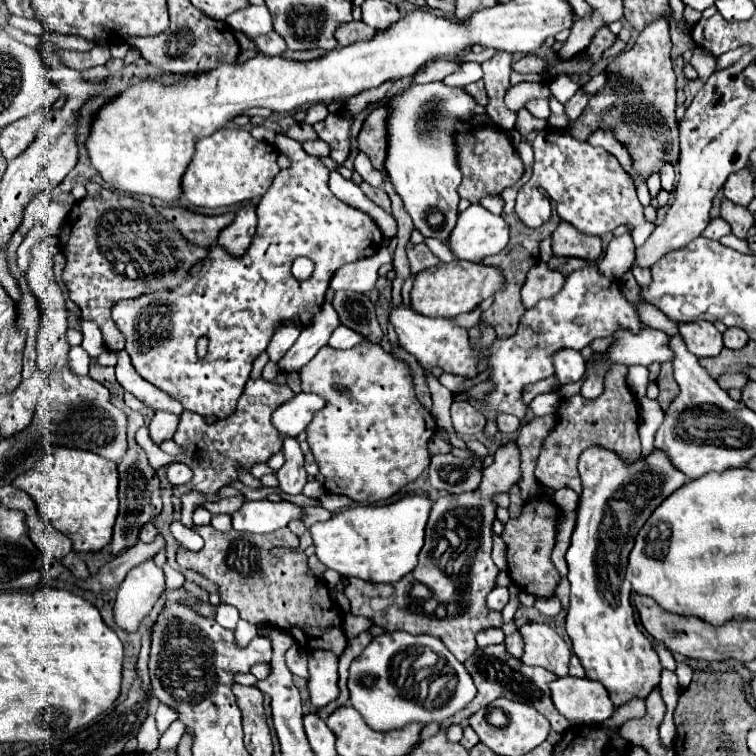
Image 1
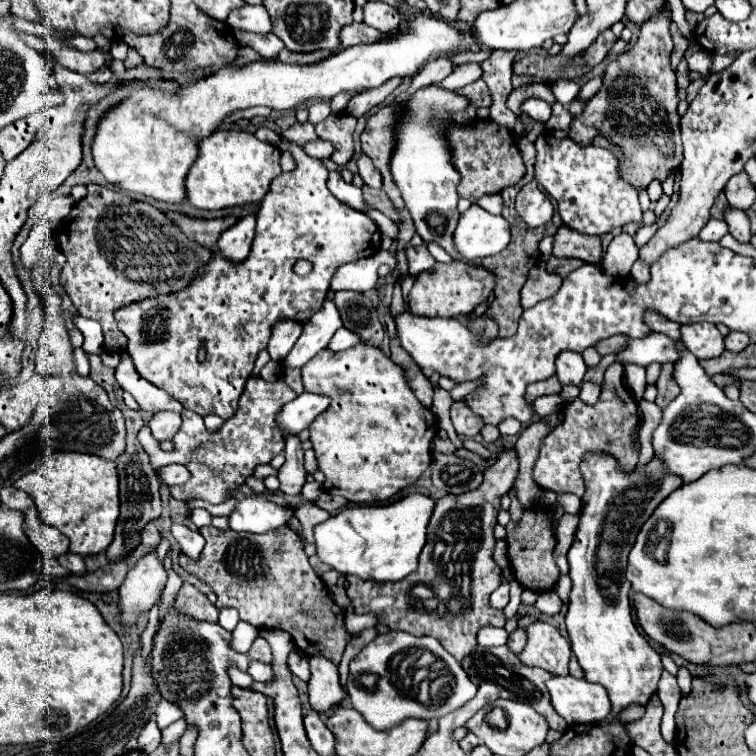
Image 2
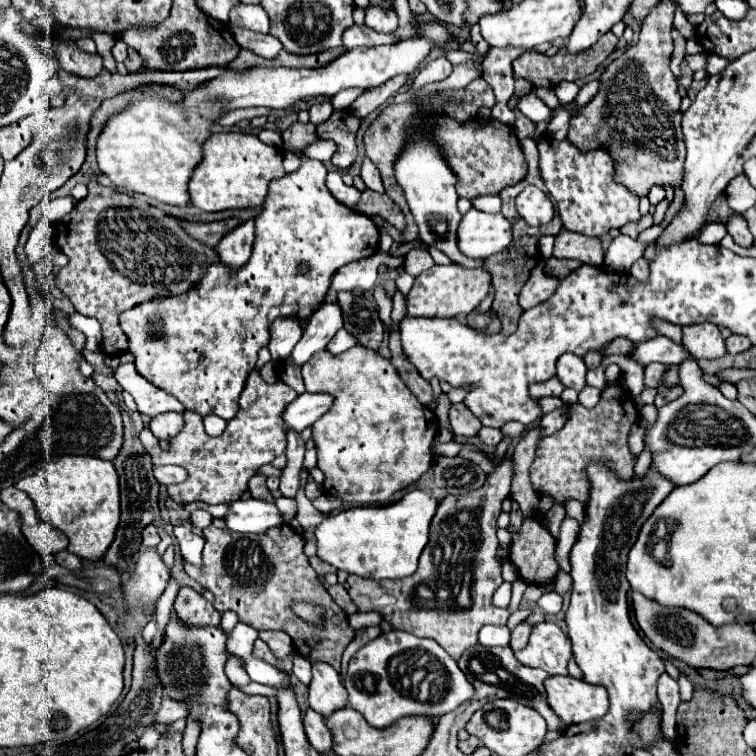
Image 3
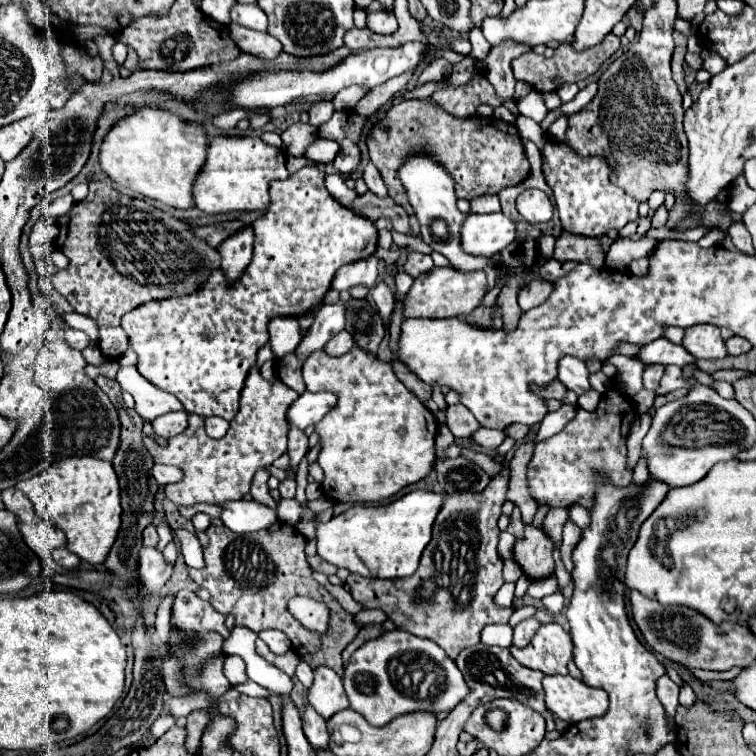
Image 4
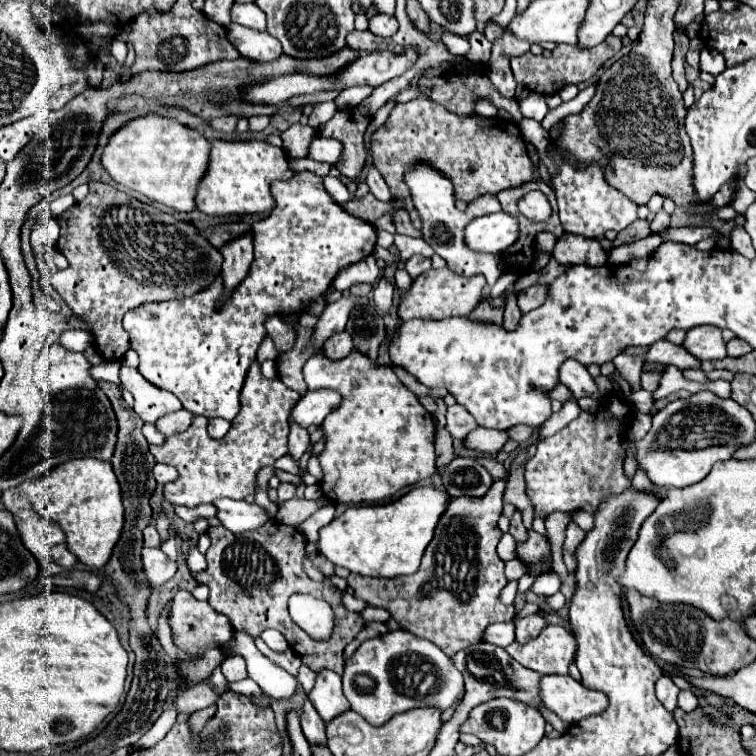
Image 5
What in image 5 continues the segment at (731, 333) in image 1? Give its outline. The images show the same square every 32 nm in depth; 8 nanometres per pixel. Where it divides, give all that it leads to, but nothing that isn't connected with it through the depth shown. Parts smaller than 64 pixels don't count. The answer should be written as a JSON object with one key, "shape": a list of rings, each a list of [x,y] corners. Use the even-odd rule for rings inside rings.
{"shape":[[[732,338],[726,344],[726,348],[728,348],[728,356],[734,356],[734,358],[742,356],[742,354],[748,354],[752,350],[752,346],[746,340],[738,340],[738,338]]]}

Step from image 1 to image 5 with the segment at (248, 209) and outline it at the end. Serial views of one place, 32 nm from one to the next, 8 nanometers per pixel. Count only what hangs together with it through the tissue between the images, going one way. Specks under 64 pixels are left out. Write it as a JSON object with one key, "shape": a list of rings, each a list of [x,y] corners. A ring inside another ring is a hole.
{"shape":[[[246,232],[236,240],[228,240],[228,244],[220,248],[220,252],[224,256],[224,264],[222,264],[224,286],[226,292],[232,292],[244,280],[252,264],[252,234]]]}

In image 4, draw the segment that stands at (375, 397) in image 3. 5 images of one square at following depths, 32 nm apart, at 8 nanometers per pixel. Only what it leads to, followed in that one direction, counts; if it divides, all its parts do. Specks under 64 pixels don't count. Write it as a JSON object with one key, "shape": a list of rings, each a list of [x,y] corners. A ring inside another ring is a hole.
{"shape":[[[352,348],[342,356],[330,356],[324,350],[314,352],[302,366],[304,384],[308,392],[332,392],[338,396],[336,408],[332,408],[314,428],[320,438],[318,466],[324,470],[322,490],[328,498],[376,506],[402,488],[422,480],[434,466],[434,436],[438,432],[436,416],[396,378],[392,364],[380,360],[372,352]]]}

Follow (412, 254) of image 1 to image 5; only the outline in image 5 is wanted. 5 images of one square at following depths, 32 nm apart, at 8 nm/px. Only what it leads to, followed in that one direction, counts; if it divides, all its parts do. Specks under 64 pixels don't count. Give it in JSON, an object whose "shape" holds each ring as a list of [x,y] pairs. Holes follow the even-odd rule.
{"shape":[[[414,254],[406,260],[404,264],[406,272],[412,276],[412,278],[418,278],[422,272],[428,272],[432,268],[432,260],[426,258],[426,256],[420,256],[420,254]]]}

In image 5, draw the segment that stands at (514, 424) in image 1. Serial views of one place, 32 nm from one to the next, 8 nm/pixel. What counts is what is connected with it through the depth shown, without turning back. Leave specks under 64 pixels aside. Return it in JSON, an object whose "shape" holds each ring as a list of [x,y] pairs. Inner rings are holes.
{"shape":[[[516,425],[508,431],[509,437],[518,443],[523,443],[532,435],[533,428],[526,425]]]}

